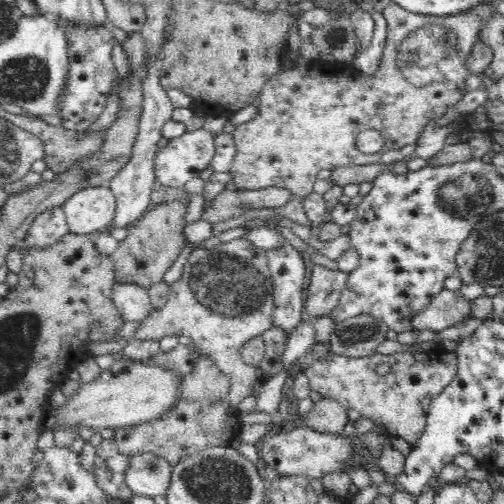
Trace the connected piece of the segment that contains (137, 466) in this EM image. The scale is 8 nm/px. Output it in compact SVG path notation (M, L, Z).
M154 453L129 456L130 466L125 472L125 484L138 496L165 497L171 485L173 466Z

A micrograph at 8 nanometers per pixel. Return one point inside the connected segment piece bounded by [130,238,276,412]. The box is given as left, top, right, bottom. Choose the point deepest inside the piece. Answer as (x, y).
(225, 297)

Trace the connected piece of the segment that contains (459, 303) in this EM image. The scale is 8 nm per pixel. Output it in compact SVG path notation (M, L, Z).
M444 288L434 299L413 316L410 322L412 330L434 330L442 332L446 328L456 326L460 321L471 316L472 301L466 300L461 290Z

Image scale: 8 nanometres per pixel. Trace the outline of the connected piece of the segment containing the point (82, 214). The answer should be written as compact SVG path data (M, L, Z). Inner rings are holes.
M109 186L84 188L62 207L72 234L96 237L96 232L108 227L117 210L117 199Z

